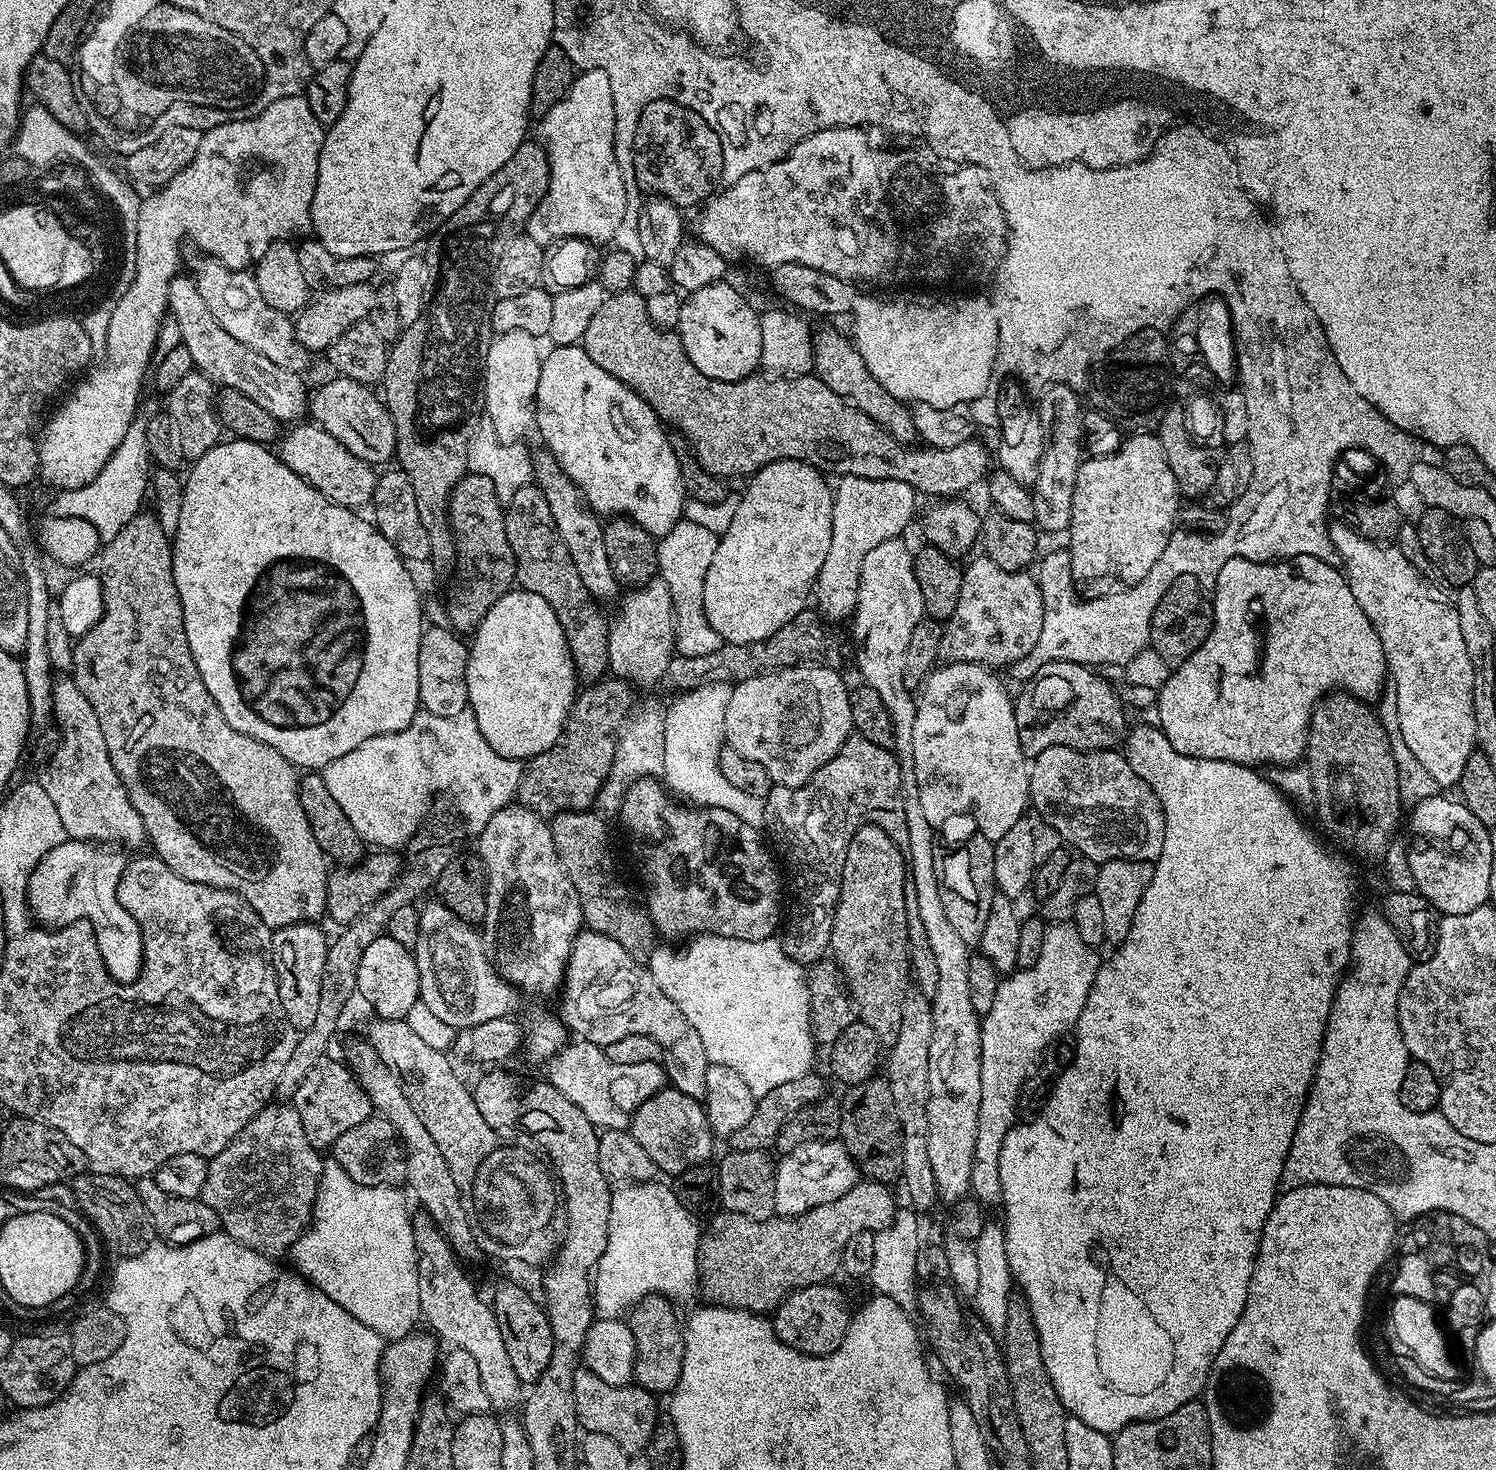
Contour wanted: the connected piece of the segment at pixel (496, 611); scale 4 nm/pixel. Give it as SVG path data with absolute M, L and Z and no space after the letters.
M510 590L490 606L486 618L474 629L468 650L466 686L468 687L468 708L482 730L482 738L502 758L527 762L538 754L553 748L564 725L572 714L578 695L578 677L572 655L566 642L566 634L558 622L558 614L550 610L546 598L523 590Z

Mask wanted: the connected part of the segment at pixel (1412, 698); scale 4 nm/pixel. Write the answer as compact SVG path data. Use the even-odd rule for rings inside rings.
M1343 522L1333 523L1328 529L1328 537L1332 539L1332 546L1342 565L1342 575L1350 590L1354 590L1354 599L1358 601L1358 606L1362 606L1366 618L1370 618L1370 626L1378 630L1388 663L1390 688L1397 694L1399 725L1402 726L1406 746L1410 746L1414 758L1426 766L1437 789L1455 789L1462 778L1462 770L1466 770L1466 758L1470 758L1477 747L1474 730L1474 666L1470 666L1470 654L1466 654L1466 641L1462 639L1453 601L1444 600L1443 594L1424 577L1425 573L1415 568L1399 548L1368 540Z

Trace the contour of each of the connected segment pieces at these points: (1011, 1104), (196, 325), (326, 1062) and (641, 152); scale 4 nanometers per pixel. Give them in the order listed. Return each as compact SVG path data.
M1056 922L1045 927L1042 954L1038 954L1038 962L1001 979L994 994L994 1006L990 1006L982 1018L979 1074L981 1101L971 1166L971 1193L985 1206L1002 1202L998 1156L1006 1134L1017 1121L1023 1086L1028 1077L1033 1075L1035 1068L1032 1067L1036 1059L1047 1050L1048 1043L1055 1036L1063 1032L1071 1033L1075 1029L1102 963L1101 957L1096 957L1096 952L1093 945L1082 942L1078 930L1071 923Z
M177 274L170 282L168 312L171 319L172 316L176 319L176 328L180 331L179 343L190 350L193 365L209 380L224 388L242 390L242 394L254 398L258 406L271 408L277 420L281 422L299 421L303 417L300 415L308 412L310 388L304 385L305 377L299 372L282 370L282 366L274 366L270 358L258 354L258 350L250 350L250 346L238 342L238 338L222 330L222 326L214 322L206 302L202 302L202 294L198 294L196 281L191 275Z
M325 1058L302 1078L294 1097L294 1107L298 1110L298 1118L302 1118L302 1130L306 1130L306 1142L317 1150L331 1149L332 1145L351 1130L358 1126L358 1122L366 1122L373 1115L374 1109L370 1098L362 1090L362 1086L356 1081L351 1068L347 1063L340 1064L333 1058Z
M655 100L642 110L640 125L636 128L632 171L636 174L636 187L641 193L648 192L644 194L669 200L671 204L684 210L691 204L703 205L721 187L720 179L725 179L726 176L720 136L694 110L673 100Z

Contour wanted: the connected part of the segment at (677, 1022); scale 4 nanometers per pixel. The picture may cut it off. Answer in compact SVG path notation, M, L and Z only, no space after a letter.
M591 930L581 931L572 947L568 968L564 971L562 991L559 993L559 1019L563 1020L573 1037L587 1044L601 1046L618 1042L626 1034L646 1034L664 1048L664 1055L676 1063L680 1077L675 1077L674 1086L682 1094L697 1098L706 1097L706 1070L708 1055L700 1031L674 1006L670 998L654 982L652 973L641 961L636 960L614 938Z

